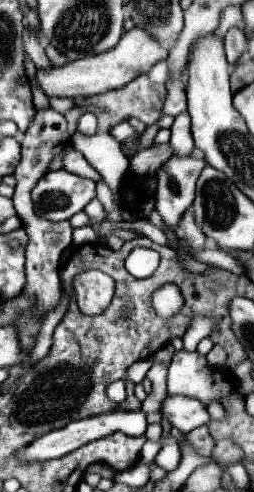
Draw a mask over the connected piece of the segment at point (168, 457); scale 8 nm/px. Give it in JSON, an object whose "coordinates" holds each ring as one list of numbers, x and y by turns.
{"coordinates":[[168,438,156,456,156,464,160,464,166,472,172,472,178,468,178,462,180,462,180,450,176,446,176,440]]}

